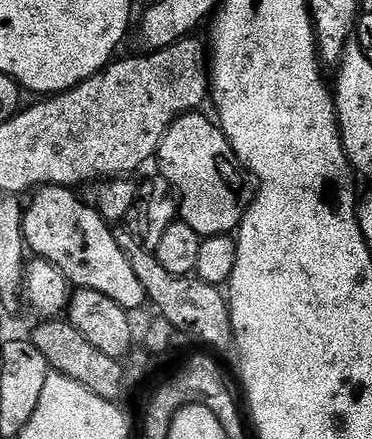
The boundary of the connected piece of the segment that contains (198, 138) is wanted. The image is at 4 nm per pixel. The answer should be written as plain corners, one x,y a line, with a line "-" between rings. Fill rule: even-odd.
195,111
181,116
174,124
169,127
163,142
159,146
155,157
155,164
158,164
160,175
172,182
177,189
179,197
179,216
195,230
195,234
201,237
206,236
228,236
236,233
240,228
245,211
253,203
255,195
254,185
251,183
251,177
241,166
237,159
235,150
231,142
225,137
225,133
212,119
201,116
200,111

